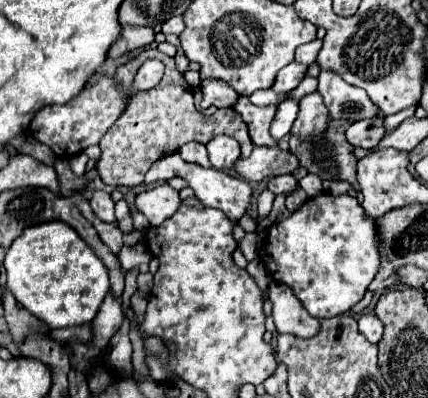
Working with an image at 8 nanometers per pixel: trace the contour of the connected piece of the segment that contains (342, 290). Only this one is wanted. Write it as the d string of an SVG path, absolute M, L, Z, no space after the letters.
M319 193L317 197L307 199L297 211L287 219L281 219L273 225L273 249L271 255L263 255L263 263L271 273L275 283L283 283L293 289L297 299L303 303L311 317L335 317L347 313L355 303L359 303L375 279L381 257L379 257L379 225L377 217L367 217L363 205L357 197L351 195L329 195Z

